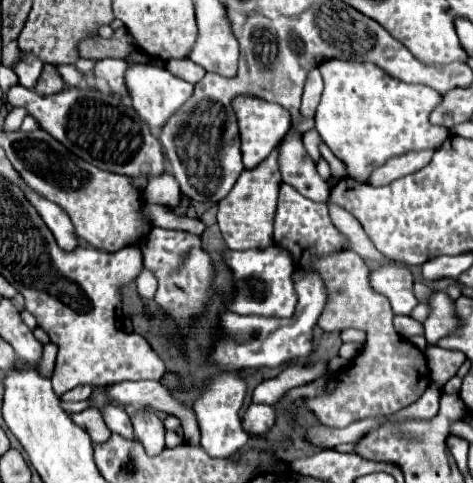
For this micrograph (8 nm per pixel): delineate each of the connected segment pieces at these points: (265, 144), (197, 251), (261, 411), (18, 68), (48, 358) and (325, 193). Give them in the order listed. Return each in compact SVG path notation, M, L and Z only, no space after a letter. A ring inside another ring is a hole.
M235 97L231 101L233 111L237 115L237 123L239 123L239 137L241 137L241 155L243 155L243 165L245 169L253 169L257 167L275 147L277 143L285 137L287 129L289 129L289 121L291 115L285 107L277 105L277 103L267 103L261 101L257 97Z
M155 227L143 245L145 245L143 265L151 269L159 281L159 289L155 295L157 305L169 315L173 315L181 329L187 329L191 323L191 315L203 313L203 307L213 295L211 291L213 267L209 255L201 249L199 235Z
M253 403L243 415L243 427L247 433L261 435L261 431L267 431L273 425L273 415L275 415L273 407Z
M21 53L19 61L13 65L13 71L15 75L19 77L19 83L27 89L33 89L39 75L41 75L41 69L45 67L45 63L37 57L37 55L31 55L31 53Z
M52 342L44 345L43 356L40 364L40 373L44 377L51 377L55 368L55 361L58 353L58 347Z
M311 161L309 163L283 163L281 175L283 175L283 181L295 187L303 197L317 201L317 203L319 201L327 203L331 185L319 177Z

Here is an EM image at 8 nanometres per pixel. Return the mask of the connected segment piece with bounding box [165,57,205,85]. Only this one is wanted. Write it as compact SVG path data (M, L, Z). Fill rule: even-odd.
M187 57L187 59L169 59L169 61L165 63L165 67L167 67L167 71L171 71L175 77L181 77L181 79L193 83L193 85L199 83L199 81L203 79L203 75L205 75L205 69L199 67L197 63L193 63L189 57Z

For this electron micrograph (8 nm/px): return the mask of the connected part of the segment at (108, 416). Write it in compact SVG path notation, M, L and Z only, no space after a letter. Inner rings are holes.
M107 403L105 409L103 409L103 419L105 419L105 425L113 431L113 433L119 433L121 437L125 439L133 439L133 425L131 425L131 419L129 415L125 413L125 409L121 409L119 405L115 403Z

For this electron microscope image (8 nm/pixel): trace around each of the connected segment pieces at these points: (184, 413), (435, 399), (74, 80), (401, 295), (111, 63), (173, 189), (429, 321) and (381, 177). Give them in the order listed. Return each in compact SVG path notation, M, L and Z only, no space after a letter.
M123 381L109 387L109 399L119 405L133 405L133 407L149 407L153 411L163 411L175 415L183 429L187 443L199 443L199 425L195 411L177 399L159 383L159 381Z
M431 383L427 393L417 403L413 403L411 407L401 409L399 413L395 413L395 419L397 417L413 417L413 419L431 419L431 417L435 417L437 411L439 411L439 397L441 397L439 389L435 389L435 387L437 385Z
M57 65L58 71L69 87L77 87L83 83L83 73L79 73L73 65Z
M387 263L373 269L369 283L375 291L389 299L391 309L397 315L409 315L411 309L419 303L413 295L413 275L405 265Z
M101 59L95 63L93 73L95 73L95 77L105 79L113 93L127 97L127 89L125 89L125 81L123 81L125 69L127 69L127 63L123 59Z
M163 171L157 177L147 177L147 187L143 191L147 203L159 203L169 209L175 209L181 201L181 189L171 171Z
M435 293L429 297L429 317L423 321L423 331L427 343L435 345L441 337L445 337L457 323L455 315L455 303L447 297L447 293Z
M413 151L413 153L407 153L407 155L399 155L395 159L389 159L383 167L375 169L371 175L369 175L369 185L373 187L381 187L381 185L389 185L391 181L399 179L399 177L405 177L409 173L415 173L419 171L421 167L425 167L433 157L433 151Z

